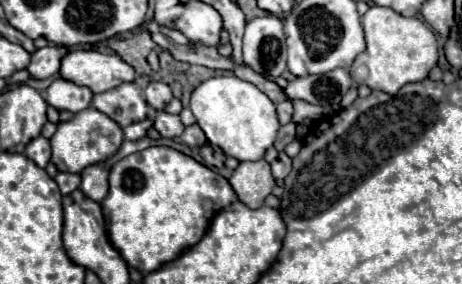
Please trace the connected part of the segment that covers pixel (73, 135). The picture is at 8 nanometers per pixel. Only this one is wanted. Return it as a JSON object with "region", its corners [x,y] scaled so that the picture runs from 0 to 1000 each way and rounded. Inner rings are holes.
{"region":[[[186,380],[160,401],[156,423],[130,430],[121,472],[108,486],[113,507],[113,570],[126,585],[130,606],[177,606],[195,577],[225,570],[242,542],[255,535],[264,507],[264,451],[234,408],[225,408],[208,380]]]}

